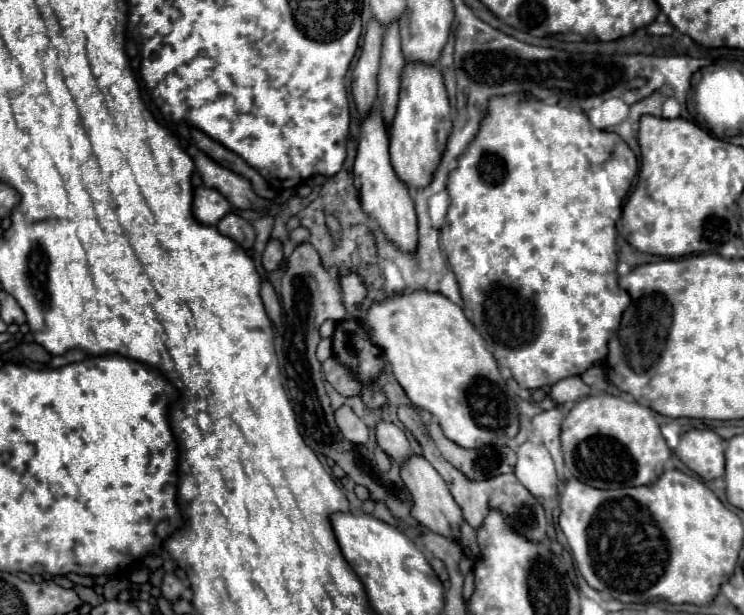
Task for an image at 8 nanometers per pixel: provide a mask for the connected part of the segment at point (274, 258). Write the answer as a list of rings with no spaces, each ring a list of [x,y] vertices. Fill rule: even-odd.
[[[269,239],[265,253],[263,253],[263,267],[267,271],[273,271],[279,267],[279,263],[283,261],[283,245],[277,239]]]

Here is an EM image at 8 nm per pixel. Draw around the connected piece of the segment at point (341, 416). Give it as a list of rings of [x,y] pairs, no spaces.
[[[339,407],[335,411],[335,421],[347,441],[353,441],[355,445],[365,445],[369,441],[367,425],[349,407]]]

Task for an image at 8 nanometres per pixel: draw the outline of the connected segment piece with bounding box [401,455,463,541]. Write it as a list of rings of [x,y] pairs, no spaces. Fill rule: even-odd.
[[[411,455],[403,465],[401,465],[401,477],[407,485],[407,489],[413,495],[413,509],[411,515],[423,523],[427,529],[431,529],[437,535],[443,535],[451,541],[455,541],[459,537],[459,529],[463,525],[463,513],[461,507],[453,501],[453,495],[449,493],[447,483],[443,481],[443,477],[433,469],[433,465],[429,461],[425,461],[425,457],[421,455]]]

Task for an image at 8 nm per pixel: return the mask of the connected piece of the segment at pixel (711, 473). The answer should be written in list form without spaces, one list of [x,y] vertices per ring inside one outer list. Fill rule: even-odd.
[[[691,429],[687,431],[679,445],[673,449],[675,455],[701,479],[711,481],[723,477],[725,441],[711,429]]]

